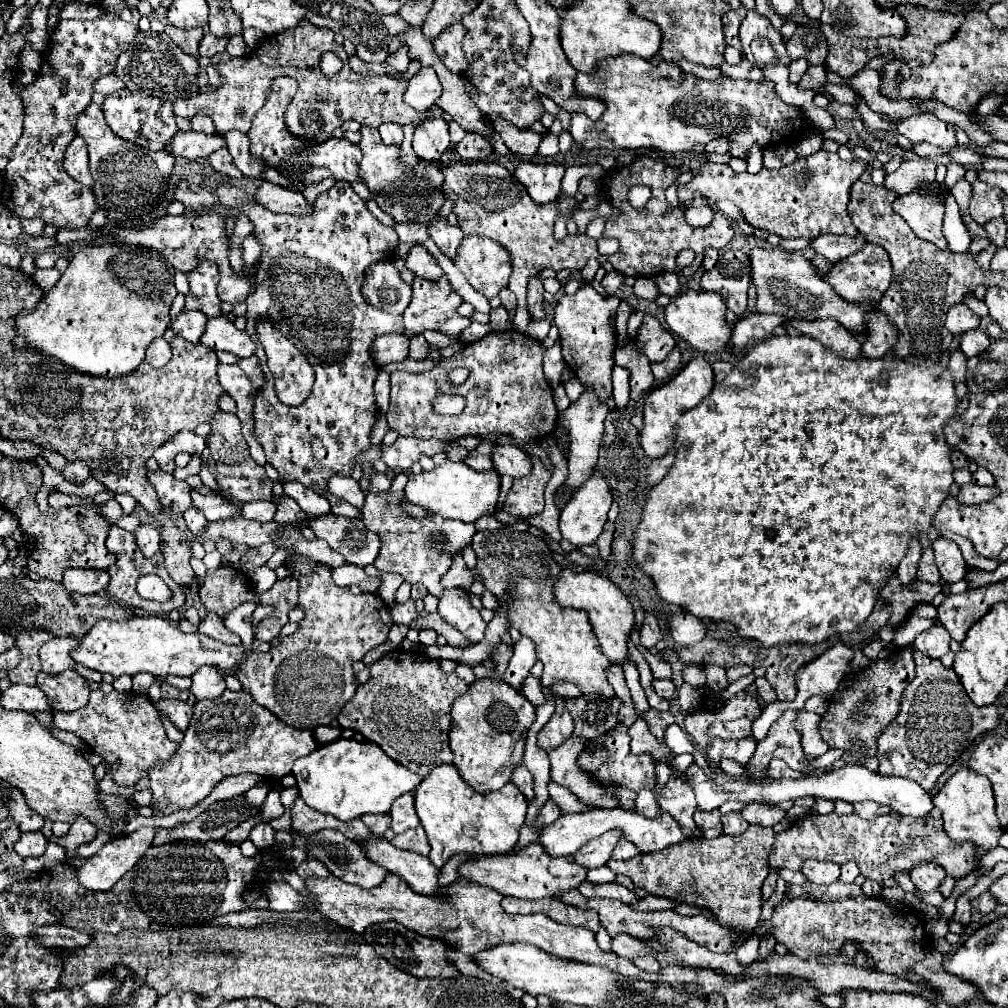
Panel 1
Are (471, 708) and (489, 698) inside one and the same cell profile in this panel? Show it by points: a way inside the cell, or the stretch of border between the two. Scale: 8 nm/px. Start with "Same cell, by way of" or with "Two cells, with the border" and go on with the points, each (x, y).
Same cell, by way of (473, 709)

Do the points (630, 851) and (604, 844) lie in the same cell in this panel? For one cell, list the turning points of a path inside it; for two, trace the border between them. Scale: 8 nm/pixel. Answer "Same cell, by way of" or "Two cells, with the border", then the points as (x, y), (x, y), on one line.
Two cells, with the border (612, 858), (615, 847), (618, 846), (618, 844), (620, 844), (622, 840), (624, 840)

